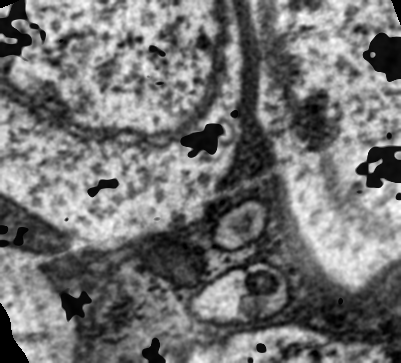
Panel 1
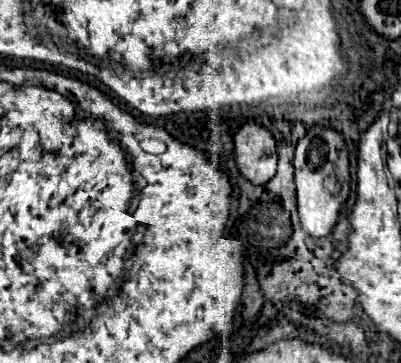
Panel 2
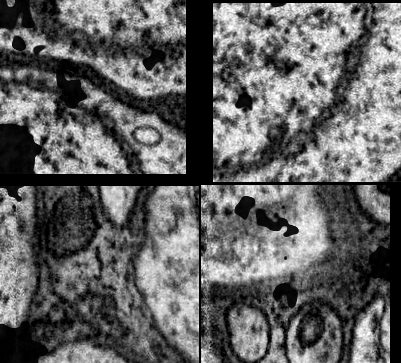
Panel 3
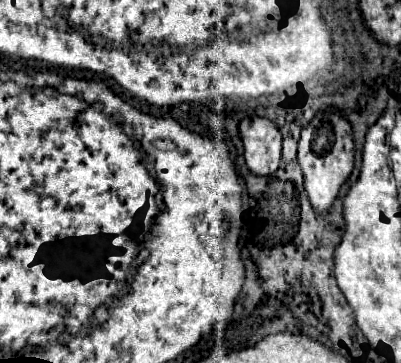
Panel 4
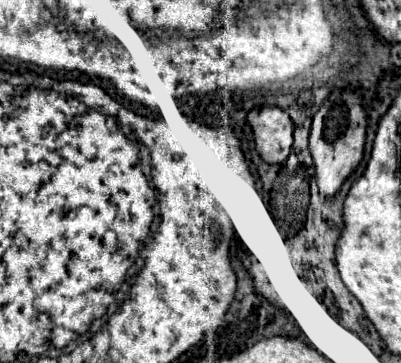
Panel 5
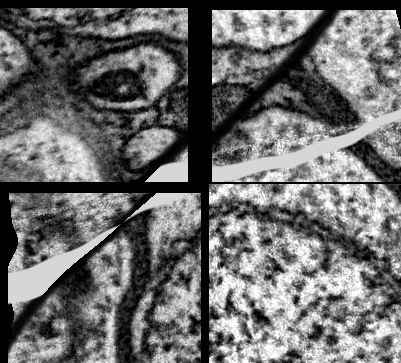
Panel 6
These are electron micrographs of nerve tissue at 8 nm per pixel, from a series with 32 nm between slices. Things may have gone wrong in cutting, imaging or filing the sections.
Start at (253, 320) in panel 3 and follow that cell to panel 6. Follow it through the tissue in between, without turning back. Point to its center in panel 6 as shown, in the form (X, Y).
(146, 146)

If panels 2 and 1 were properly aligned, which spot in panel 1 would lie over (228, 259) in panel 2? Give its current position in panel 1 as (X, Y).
(136, 231)

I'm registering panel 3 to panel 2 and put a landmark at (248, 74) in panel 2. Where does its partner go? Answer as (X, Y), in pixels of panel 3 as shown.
(242, 262)

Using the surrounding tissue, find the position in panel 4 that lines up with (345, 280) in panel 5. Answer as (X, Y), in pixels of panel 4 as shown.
(339, 285)

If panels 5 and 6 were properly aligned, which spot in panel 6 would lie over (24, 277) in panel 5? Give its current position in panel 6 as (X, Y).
(334, 344)

